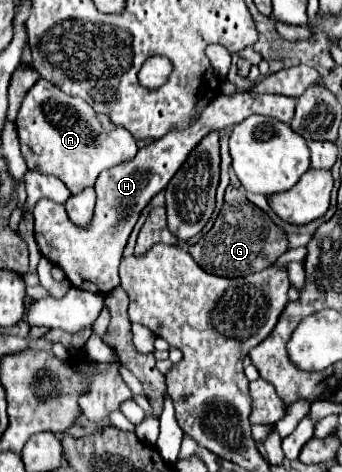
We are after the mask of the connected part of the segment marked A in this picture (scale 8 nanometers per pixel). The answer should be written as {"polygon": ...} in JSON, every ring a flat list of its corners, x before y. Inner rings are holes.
{"polygon":[[38,79,26,93,16,129,18,137,22,131,20,147,28,167,58,177,72,193,94,187,104,169,132,159,138,151,136,141,130,137,130,133,126,133,126,129,118,129,108,117,94,113,86,101,62,93,46,79]]}

